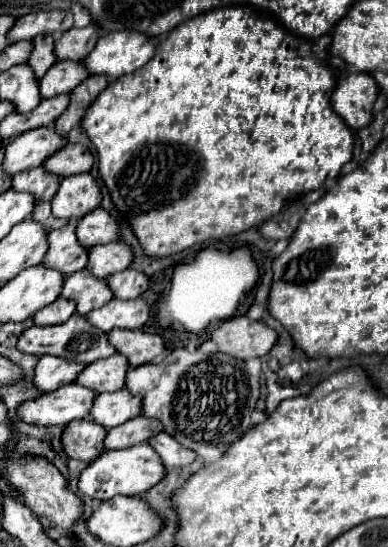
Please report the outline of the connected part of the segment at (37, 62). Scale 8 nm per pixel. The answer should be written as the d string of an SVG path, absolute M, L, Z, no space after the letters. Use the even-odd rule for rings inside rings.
M39 35L33 39L33 51L27 59L27 65L33 69L35 77L41 79L45 75L45 71L55 63L55 55L53 55L53 37L51 35Z

